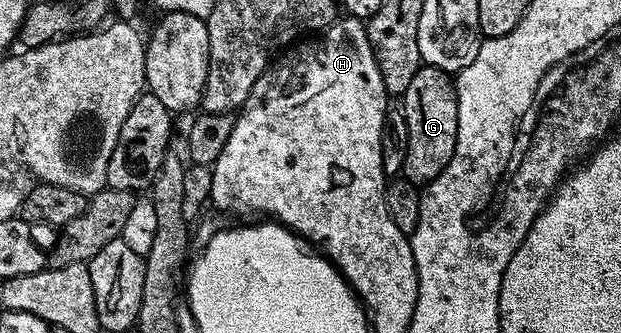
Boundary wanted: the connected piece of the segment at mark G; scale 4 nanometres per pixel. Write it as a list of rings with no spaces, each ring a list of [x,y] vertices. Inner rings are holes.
[[[420,65],[417,76],[401,96],[405,124],[409,124],[409,152],[405,152],[402,177],[409,182],[426,184],[449,164],[457,144],[457,92],[455,79],[436,66]]]

